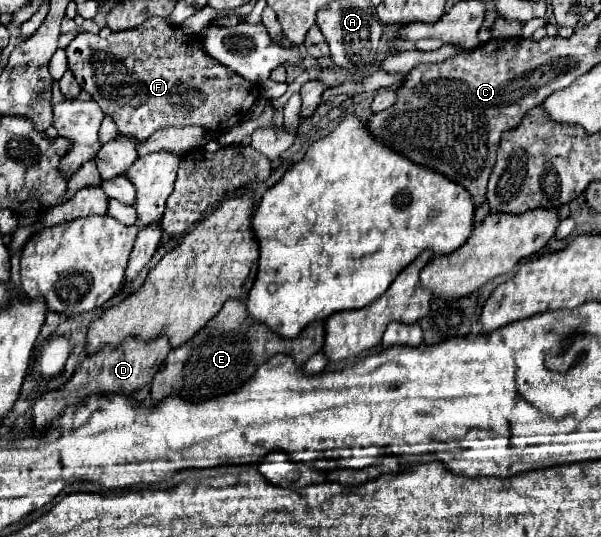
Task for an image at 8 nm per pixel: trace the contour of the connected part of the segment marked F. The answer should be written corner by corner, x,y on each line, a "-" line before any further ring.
152,17
146,23
100,39
94,33
80,33
68,45
68,67
74,73
80,87
92,95
100,105
104,115
112,117
122,135
134,135
138,139
148,139
154,131
174,127
196,125
210,133
232,129
242,123
256,97
260,97
260,87
248,83
234,71
222,67
204,55
200,41
182,31
182,27
168,25
160,17

